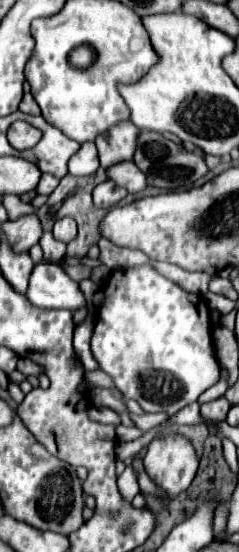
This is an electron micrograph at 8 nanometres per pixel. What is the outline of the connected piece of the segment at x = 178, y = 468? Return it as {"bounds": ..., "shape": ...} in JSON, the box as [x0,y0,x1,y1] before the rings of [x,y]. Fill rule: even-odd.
{"bounds":[143,434,199,498],"shape":[[[171,434],[155,438],[149,444],[143,464],[147,474],[163,490],[167,490],[169,498],[173,498],[179,492],[187,490],[193,482],[199,468],[199,456],[187,436]]]}

